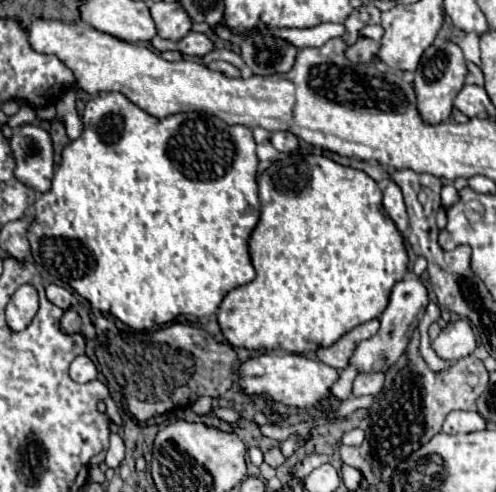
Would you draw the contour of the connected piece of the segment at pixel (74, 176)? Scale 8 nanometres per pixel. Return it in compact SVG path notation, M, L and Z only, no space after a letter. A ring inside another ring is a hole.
M111 92L105 96L97 96L87 102L83 112L83 134L65 146L63 160L55 170L53 188L44 193L37 207L56 205L56 218L53 222L39 222L35 218L27 230L27 238L31 238L31 254L37 264L41 264L51 276L67 282L73 290L77 290L89 304L103 314L111 314L119 318L123 324L135 330L151 330L169 322L181 324L205 324L211 314L217 312L225 294L233 288L249 284L255 280L255 270L251 266L247 240L259 220L259 198L257 198L257 154L255 140L247 126L229 126L217 116L183 112L173 114L163 120L155 120L151 114L129 102L123 94Z

